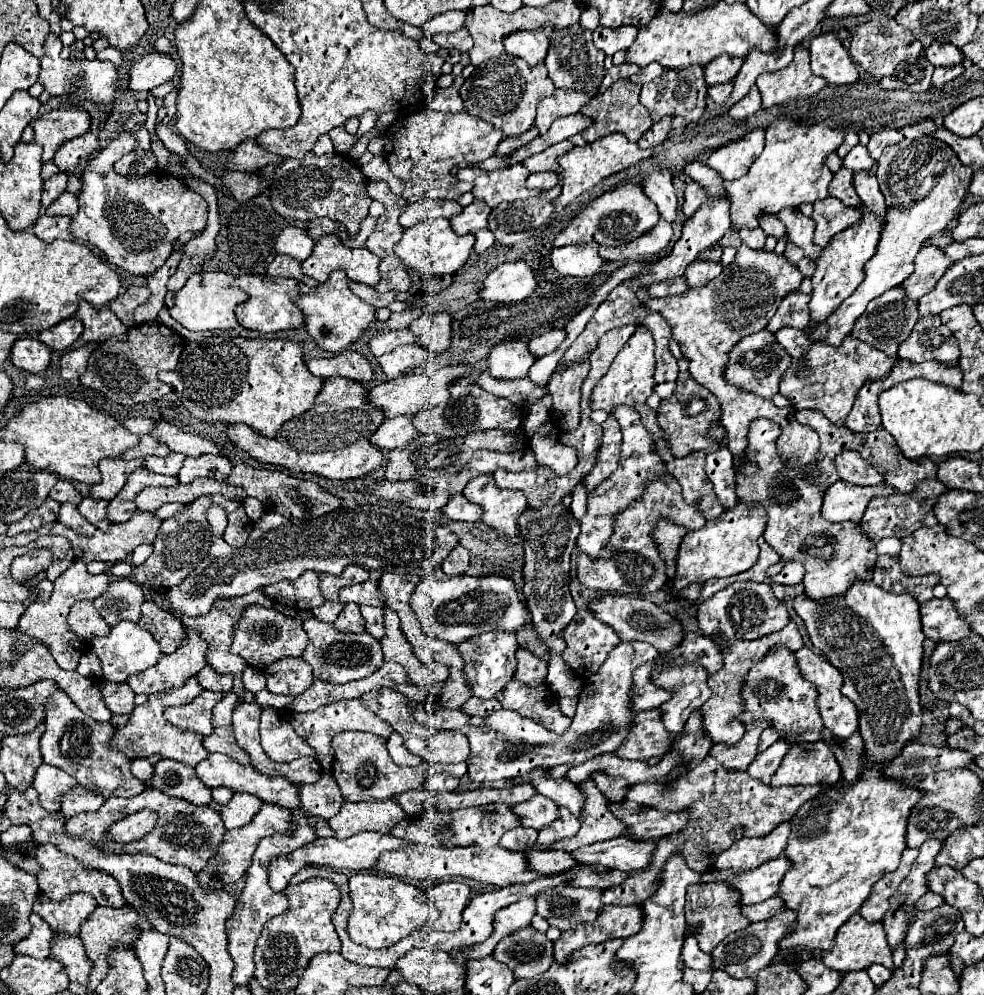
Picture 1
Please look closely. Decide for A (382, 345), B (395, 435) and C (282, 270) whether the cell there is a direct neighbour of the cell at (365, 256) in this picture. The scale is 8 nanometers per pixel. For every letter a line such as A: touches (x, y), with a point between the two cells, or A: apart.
A: apart
B: apart
C: touches (307, 275)

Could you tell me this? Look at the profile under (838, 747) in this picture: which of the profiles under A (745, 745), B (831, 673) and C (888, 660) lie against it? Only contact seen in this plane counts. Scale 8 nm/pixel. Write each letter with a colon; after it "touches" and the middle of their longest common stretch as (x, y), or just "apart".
A: apart
B: touches (839, 737)
C: touches (861, 758)

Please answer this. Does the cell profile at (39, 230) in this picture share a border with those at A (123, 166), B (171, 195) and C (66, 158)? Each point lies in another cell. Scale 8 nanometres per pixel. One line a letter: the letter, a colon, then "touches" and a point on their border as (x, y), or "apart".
A: apart
B: touches (70, 229)
C: apart

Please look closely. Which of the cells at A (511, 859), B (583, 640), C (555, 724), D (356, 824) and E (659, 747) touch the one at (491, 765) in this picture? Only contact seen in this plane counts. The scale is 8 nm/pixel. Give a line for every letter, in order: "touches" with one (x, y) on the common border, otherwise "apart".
A: apart
B: touches (603, 661)
C: touches (537, 721)
D: apart
E: touches (628, 734)

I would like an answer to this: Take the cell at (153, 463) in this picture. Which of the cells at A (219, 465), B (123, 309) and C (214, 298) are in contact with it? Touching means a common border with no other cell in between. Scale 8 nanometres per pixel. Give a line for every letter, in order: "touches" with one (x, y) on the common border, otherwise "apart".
A: touches (182, 466)
B: apart
C: apart

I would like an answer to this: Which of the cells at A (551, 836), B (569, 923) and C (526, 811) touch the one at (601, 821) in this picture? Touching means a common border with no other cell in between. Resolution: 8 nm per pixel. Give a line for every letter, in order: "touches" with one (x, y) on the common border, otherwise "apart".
A: touches (567, 837)
B: apart
C: apart

